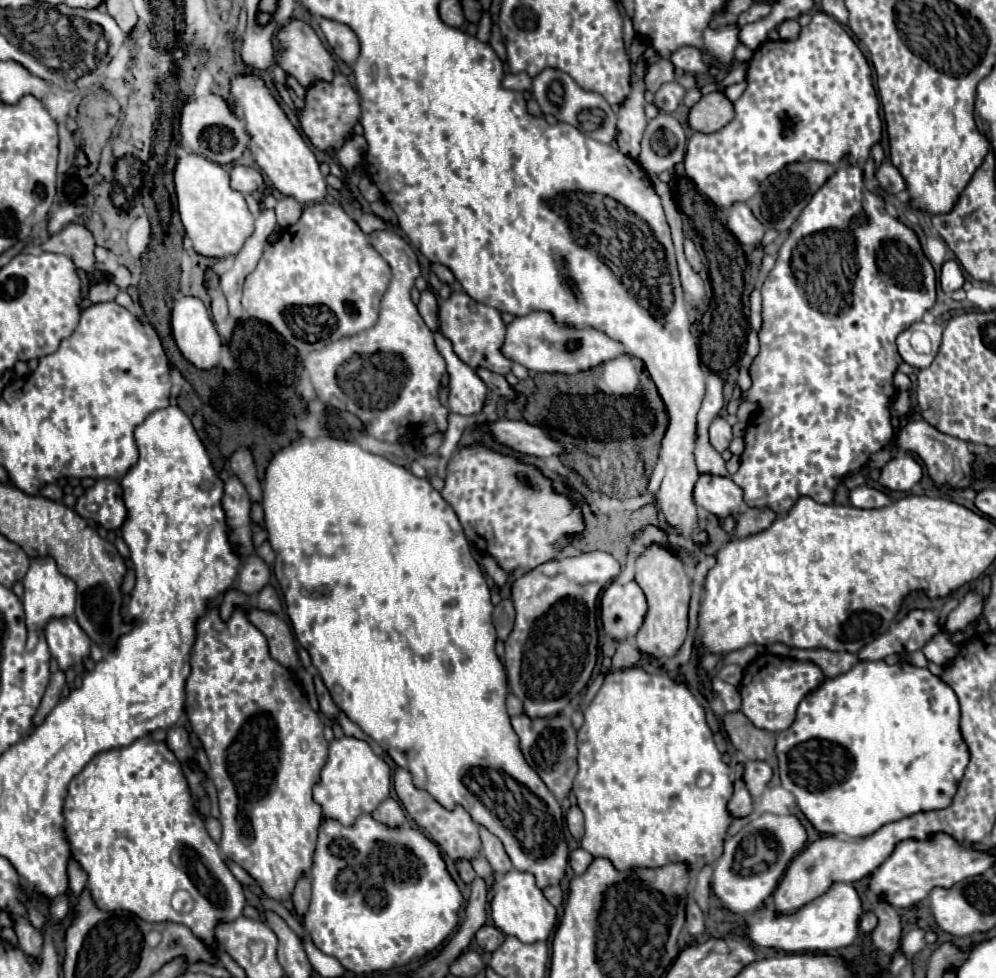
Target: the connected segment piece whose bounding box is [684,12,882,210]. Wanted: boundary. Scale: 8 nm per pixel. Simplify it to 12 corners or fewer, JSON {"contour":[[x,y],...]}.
{"contour":[[824,12],[756,48],[686,176],[722,210],[786,164],[862,166],[870,64]]}

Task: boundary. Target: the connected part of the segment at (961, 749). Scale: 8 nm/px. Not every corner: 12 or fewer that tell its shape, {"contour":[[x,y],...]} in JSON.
{"contour":[[858,662],[776,738],[824,834],[948,808],[970,762],[954,690]]}

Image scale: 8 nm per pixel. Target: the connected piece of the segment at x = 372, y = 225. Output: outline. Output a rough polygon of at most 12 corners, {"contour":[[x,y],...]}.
{"contour":[[376,214],[360,216],[358,226],[364,234],[382,230],[384,224]]}

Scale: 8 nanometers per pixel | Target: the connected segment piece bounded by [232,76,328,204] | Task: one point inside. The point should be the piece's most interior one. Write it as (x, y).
(279, 149)

